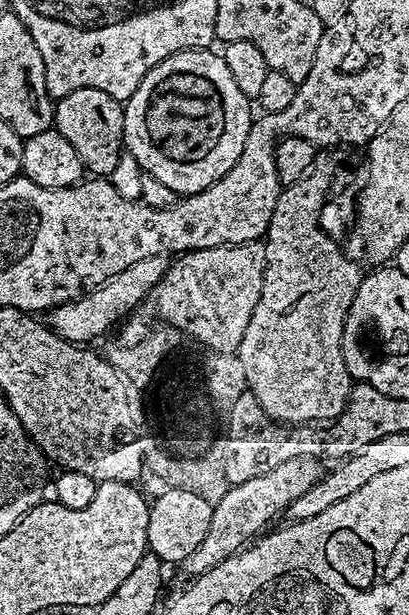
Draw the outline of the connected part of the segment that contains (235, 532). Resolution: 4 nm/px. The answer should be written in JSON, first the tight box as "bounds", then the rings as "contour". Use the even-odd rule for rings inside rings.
{"bounds":[180,457,324,577],"contour":[[[309,457],[289,459],[268,473],[260,473],[260,477],[252,477],[252,481],[230,485],[224,497],[212,506],[212,521],[208,521],[208,533],[204,533],[204,541],[200,541],[200,545],[196,545],[196,549],[184,557],[180,571],[189,577],[197,577],[238,554],[251,540],[267,530],[266,523],[272,522],[277,515],[279,518],[292,505],[292,501],[296,501],[296,497],[308,493],[308,489],[312,489],[312,485],[316,485],[323,474],[324,467],[319,460]]]}

